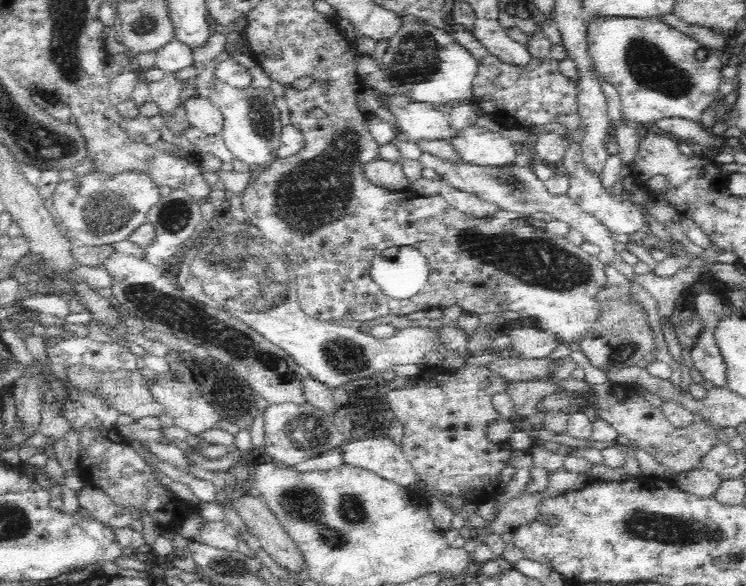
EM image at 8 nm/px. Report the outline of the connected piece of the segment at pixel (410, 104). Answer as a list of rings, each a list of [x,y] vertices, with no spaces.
[[[387,95],[385,107],[396,118],[397,126],[408,134],[409,142],[443,140],[451,143],[459,131],[448,124],[447,115],[430,103],[414,102],[408,96]]]

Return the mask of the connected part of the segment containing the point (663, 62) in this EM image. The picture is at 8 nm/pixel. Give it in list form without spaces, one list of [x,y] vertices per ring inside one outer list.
[[[596,18],[594,21],[587,23],[587,51],[589,52],[589,57],[593,62],[595,70],[600,74],[604,81],[609,82],[620,94],[622,117],[625,120],[631,120],[632,122],[640,122],[640,124],[646,125],[647,122],[656,122],[662,118],[683,118],[684,120],[694,120],[700,121],[703,117],[704,112],[711,109],[713,105],[723,98],[720,94],[720,84],[722,80],[725,80],[722,76],[722,62],[720,61],[719,52],[708,48],[706,52],[706,58],[698,58],[698,48],[703,48],[703,46],[696,42],[693,38],[688,35],[676,30],[674,27],[664,23],[662,20],[656,18]]]

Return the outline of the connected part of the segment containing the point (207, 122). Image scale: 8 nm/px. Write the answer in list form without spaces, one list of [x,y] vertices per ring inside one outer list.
[[[204,94],[188,98],[185,110],[190,127],[196,127],[210,136],[222,134],[224,115]]]

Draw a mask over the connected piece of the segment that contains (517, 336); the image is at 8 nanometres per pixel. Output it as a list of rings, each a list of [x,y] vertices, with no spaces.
[[[536,328],[508,330],[507,336],[511,339],[514,352],[522,359],[549,358],[560,344],[556,335]]]

